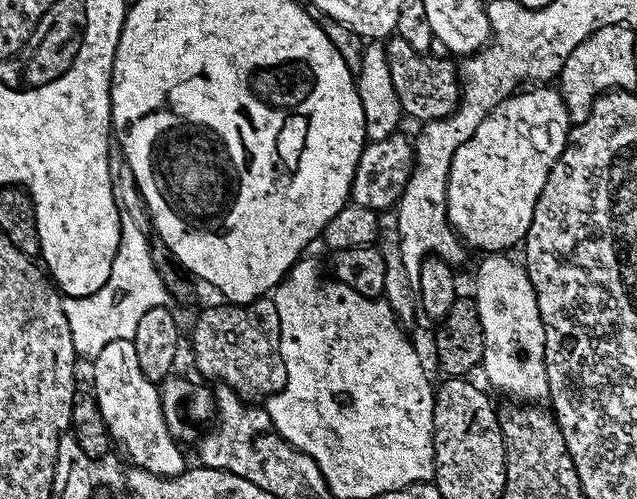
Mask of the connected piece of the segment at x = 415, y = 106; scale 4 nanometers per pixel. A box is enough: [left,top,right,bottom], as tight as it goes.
[385,35,461,122]

